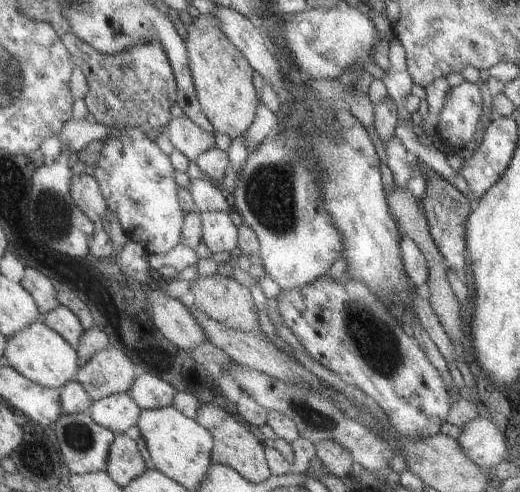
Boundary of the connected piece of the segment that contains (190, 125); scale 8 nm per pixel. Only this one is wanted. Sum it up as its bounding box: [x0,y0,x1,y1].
[165,116,215,161]

